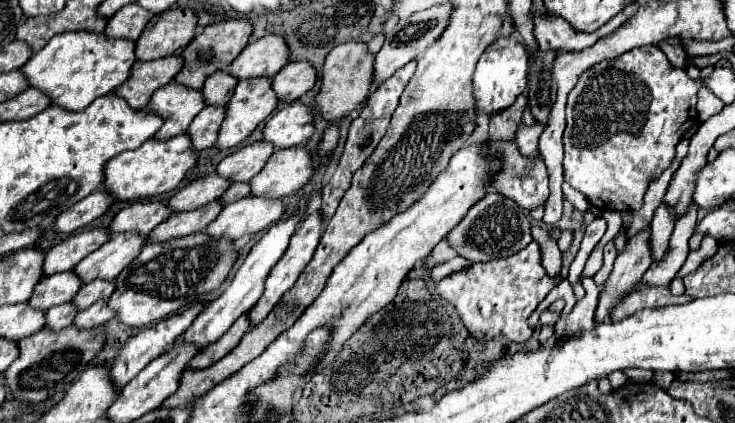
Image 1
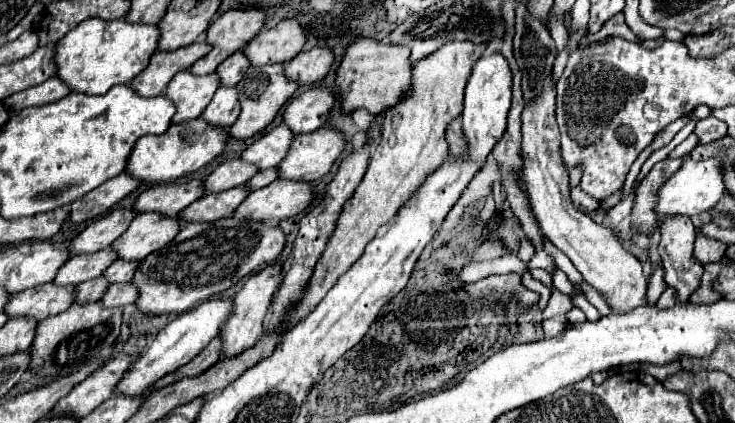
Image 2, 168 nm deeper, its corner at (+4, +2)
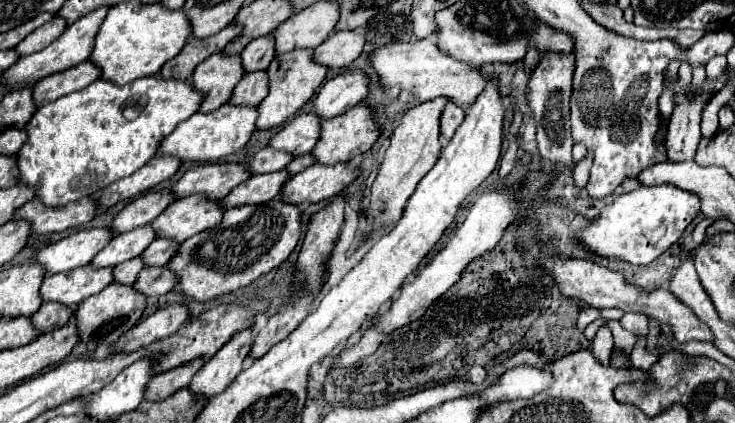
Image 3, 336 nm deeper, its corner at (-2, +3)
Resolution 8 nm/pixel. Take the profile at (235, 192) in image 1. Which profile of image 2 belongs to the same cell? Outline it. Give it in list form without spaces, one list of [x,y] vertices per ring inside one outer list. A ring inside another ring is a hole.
[[[272,167],[272,169],[264,169],[264,171],[258,171],[258,175],[254,175],[254,179],[248,179],[248,181],[244,183],[244,187],[246,187],[248,191],[254,191],[254,189],[266,187],[268,183],[276,181],[276,177],[278,177],[278,171],[276,171],[274,167]]]

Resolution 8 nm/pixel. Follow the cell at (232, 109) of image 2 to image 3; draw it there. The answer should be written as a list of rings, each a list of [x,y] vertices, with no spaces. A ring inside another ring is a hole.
[[[266,70],[248,72],[234,88],[234,94],[230,98],[236,106],[258,106],[268,94],[268,74]]]

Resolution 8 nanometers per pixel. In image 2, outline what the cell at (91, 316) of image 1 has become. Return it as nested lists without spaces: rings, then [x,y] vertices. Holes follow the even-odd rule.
[[[114,283],[108,287],[106,295],[102,295],[100,303],[102,307],[110,309],[110,307],[126,307],[134,303],[134,299],[136,299],[136,287],[132,283]]]

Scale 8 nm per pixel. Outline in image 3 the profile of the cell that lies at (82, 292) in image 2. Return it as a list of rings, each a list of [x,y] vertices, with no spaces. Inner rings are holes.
[[[140,256],[132,258],[128,262],[122,262],[114,268],[114,280],[120,284],[134,284],[142,268],[144,268],[144,260]]]

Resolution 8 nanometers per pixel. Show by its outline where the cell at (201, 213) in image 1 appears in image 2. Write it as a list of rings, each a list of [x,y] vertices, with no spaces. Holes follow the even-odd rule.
[[[242,185],[222,191],[222,193],[204,195],[200,199],[196,199],[190,207],[186,207],[186,211],[182,211],[182,215],[178,215],[178,219],[182,219],[182,223],[192,223],[192,221],[208,223],[208,221],[230,217],[236,211],[236,207],[246,199],[246,195],[248,195],[248,191]]]

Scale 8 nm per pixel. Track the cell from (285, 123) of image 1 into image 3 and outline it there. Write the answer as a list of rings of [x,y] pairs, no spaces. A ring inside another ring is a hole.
[[[358,70],[342,72],[328,80],[316,94],[314,106],[316,114],[322,118],[334,118],[338,114],[344,114],[358,102],[362,102],[368,94],[370,76]]]

